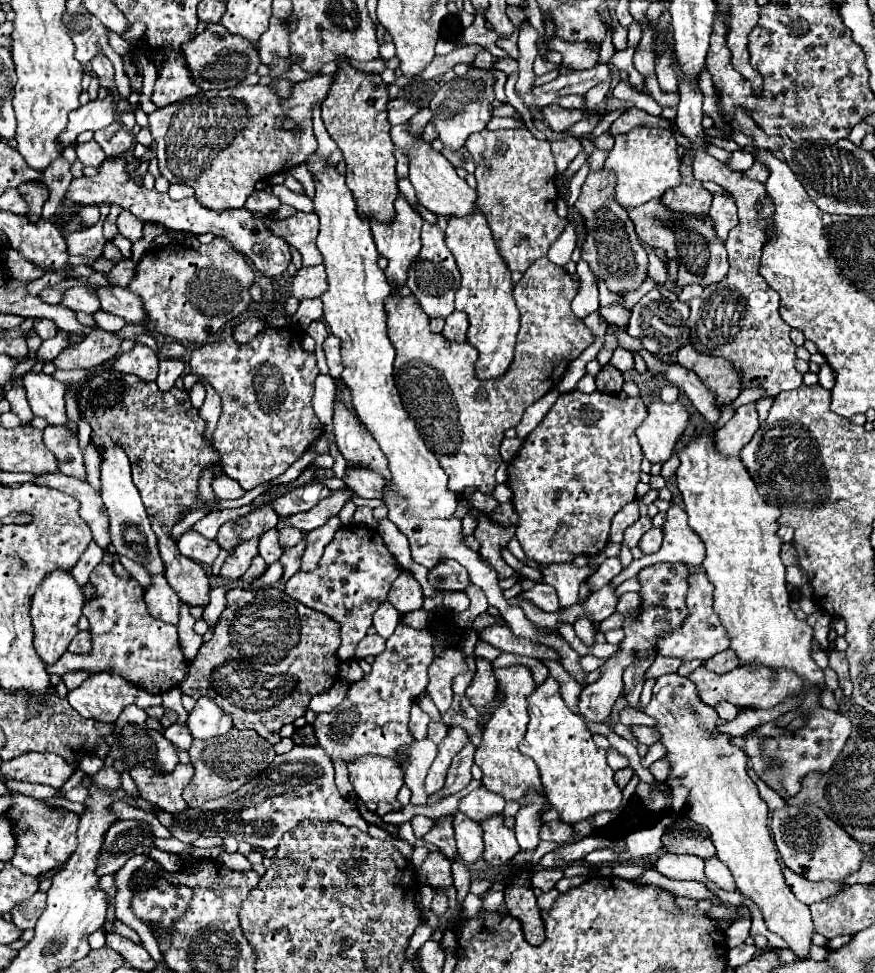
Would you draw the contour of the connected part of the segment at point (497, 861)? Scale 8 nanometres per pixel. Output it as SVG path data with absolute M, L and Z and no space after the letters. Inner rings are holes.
M493 814L491 818L485 818L479 824L483 828L483 840L485 840L483 858L487 860L487 864L491 868L507 864L519 852L515 832L505 826L501 814Z

